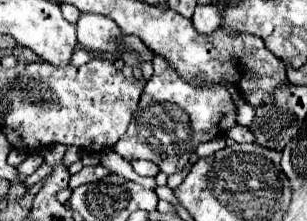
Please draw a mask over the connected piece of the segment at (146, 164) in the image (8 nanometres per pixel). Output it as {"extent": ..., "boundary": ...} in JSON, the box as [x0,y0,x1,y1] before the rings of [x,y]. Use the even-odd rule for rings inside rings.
{"extent":[130,161,158,177],"boundary":[[[130,161],[130,165],[132,165],[132,169],[138,173],[138,175],[148,175],[148,177],[154,177],[156,173],[158,173],[158,167],[156,165],[152,165],[150,161]]]}

